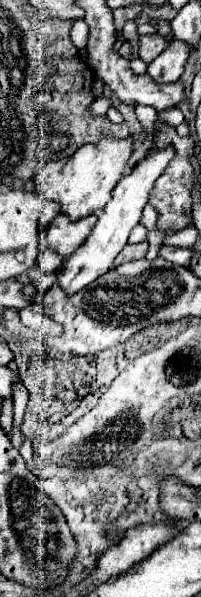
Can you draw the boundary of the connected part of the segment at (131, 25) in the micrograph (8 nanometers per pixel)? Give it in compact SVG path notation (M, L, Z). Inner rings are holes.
M127 21L125 23L125 27L123 27L123 37L127 39L127 41L131 41L131 45L133 45L133 57L131 59L135 59L137 57L137 21Z

